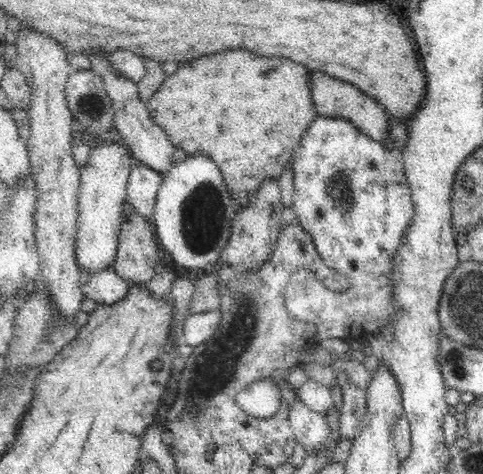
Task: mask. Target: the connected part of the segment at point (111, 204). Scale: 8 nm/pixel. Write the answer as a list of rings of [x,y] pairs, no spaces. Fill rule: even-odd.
[[[124,143],[96,144],[91,149],[88,162],[81,167],[81,179],[78,191],[78,218],[75,240],[75,253],[79,270],[98,272],[108,266],[113,266],[118,248],[118,238],[121,228],[122,209],[127,200],[127,184],[131,166],[136,163],[130,158],[129,147]]]

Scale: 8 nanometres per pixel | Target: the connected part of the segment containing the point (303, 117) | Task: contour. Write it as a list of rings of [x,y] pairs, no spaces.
[[[234,48],[234,50],[226,50],[213,55],[191,59],[187,63],[180,65],[173,75],[168,75],[162,84],[158,86],[156,93],[146,102],[146,106],[152,120],[166,132],[168,139],[170,139],[175,148],[184,150],[188,156],[208,156],[208,158],[212,158],[218,164],[220,170],[224,170],[222,172],[224,184],[227,186],[233,200],[241,207],[254,200],[254,195],[265,180],[280,178],[284,166],[291,160],[292,150],[297,147],[312,120],[318,116],[312,103],[309,74],[310,70],[300,63],[276,57],[258,56],[245,48]]]

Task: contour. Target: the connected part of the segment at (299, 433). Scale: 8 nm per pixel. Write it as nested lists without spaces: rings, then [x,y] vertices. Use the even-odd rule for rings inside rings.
[[[302,401],[290,402],[288,418],[296,443],[306,453],[324,451],[330,444],[332,432],[323,413],[312,412]]]

